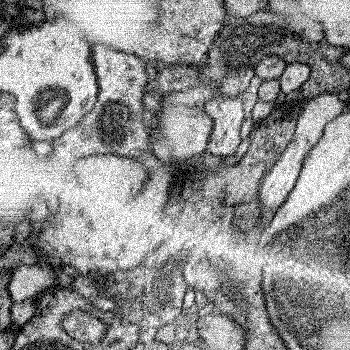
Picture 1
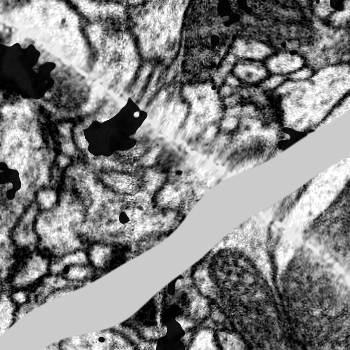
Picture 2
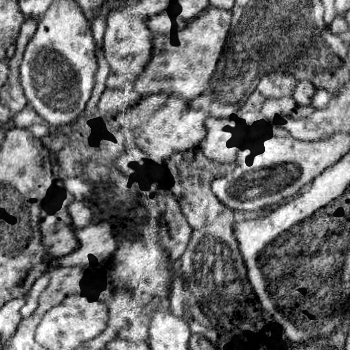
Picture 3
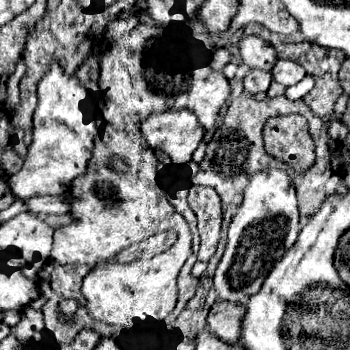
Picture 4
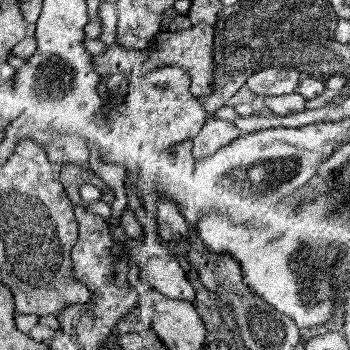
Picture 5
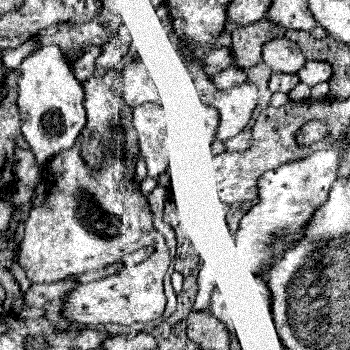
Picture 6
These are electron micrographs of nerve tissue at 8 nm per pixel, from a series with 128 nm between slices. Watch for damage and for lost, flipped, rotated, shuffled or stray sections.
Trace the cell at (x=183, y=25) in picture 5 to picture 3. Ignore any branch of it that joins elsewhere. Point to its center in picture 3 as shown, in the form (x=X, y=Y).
(x=165, y=23)

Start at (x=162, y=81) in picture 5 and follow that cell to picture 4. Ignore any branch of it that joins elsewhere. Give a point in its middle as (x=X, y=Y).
(x=177, y=134)

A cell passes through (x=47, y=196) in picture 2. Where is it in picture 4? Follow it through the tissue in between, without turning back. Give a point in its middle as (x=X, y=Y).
(x=27, y=236)

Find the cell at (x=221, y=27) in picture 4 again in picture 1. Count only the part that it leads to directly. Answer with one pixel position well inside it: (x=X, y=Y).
(x=241, y=4)

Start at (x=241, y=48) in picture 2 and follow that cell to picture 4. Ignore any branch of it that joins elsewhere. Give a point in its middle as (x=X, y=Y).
(x=257, y=56)

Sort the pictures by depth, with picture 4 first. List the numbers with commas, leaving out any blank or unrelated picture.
4, 6, 1, 2, 3, 5

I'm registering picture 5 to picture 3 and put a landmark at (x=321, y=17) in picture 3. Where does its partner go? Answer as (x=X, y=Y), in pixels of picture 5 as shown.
(x=327, y=17)

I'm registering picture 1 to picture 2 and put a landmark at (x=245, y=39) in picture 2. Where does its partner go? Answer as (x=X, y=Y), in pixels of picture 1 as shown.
(x=272, y=66)

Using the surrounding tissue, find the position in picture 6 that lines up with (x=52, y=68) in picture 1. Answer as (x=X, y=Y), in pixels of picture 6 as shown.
(x=48, y=75)

